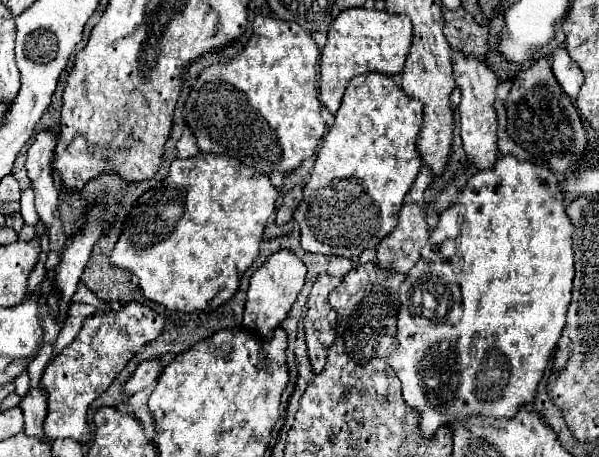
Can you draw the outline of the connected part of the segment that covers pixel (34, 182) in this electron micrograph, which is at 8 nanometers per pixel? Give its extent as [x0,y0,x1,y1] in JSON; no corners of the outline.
[25,130,59,230]

